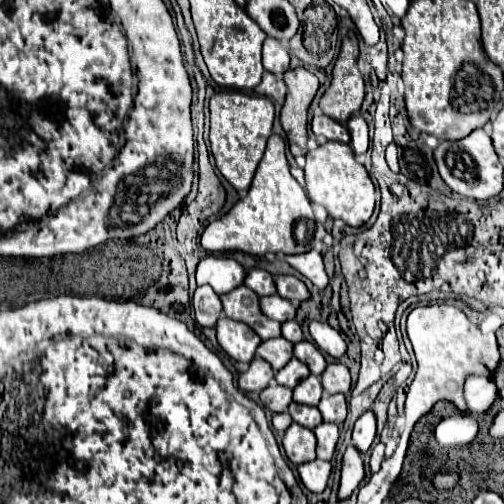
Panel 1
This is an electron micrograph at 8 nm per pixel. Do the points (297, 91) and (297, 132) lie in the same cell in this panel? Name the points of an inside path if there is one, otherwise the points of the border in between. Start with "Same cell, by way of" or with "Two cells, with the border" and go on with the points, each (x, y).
Same cell, by way of (297, 112)

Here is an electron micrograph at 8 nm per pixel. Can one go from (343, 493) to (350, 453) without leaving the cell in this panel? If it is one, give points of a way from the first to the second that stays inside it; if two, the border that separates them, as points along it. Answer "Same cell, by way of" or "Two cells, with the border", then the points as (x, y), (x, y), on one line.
Same cell, by way of (355, 473)

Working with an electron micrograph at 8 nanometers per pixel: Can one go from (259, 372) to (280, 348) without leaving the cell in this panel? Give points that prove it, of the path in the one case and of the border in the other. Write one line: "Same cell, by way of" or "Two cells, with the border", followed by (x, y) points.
Two cells, with the border (255, 356), (261, 357), (262, 359), (264, 359), (264, 361), (267, 361), (276, 373)

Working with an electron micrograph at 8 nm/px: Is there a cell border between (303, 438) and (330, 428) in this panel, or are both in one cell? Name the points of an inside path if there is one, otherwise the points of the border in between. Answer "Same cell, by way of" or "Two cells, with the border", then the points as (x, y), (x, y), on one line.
Two cells, with the border (313, 430), (317, 439), (317, 447), (315, 450), (317, 458)

